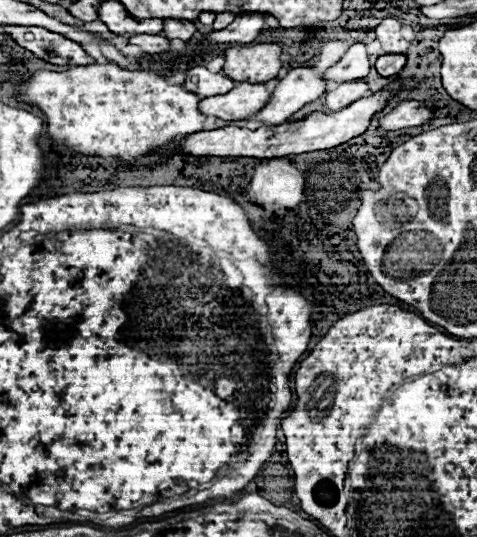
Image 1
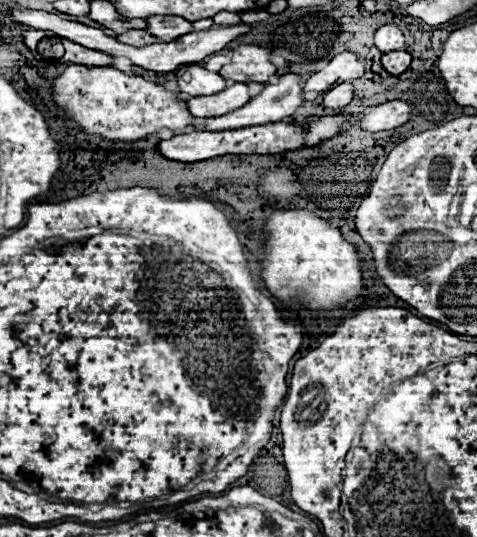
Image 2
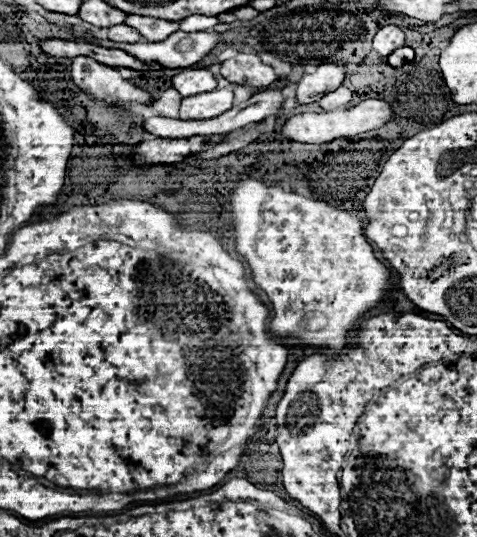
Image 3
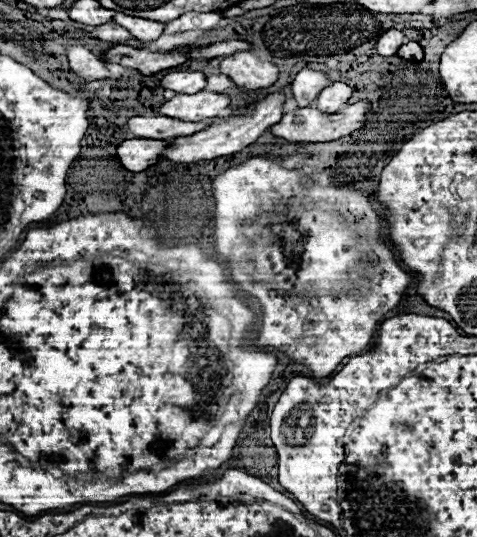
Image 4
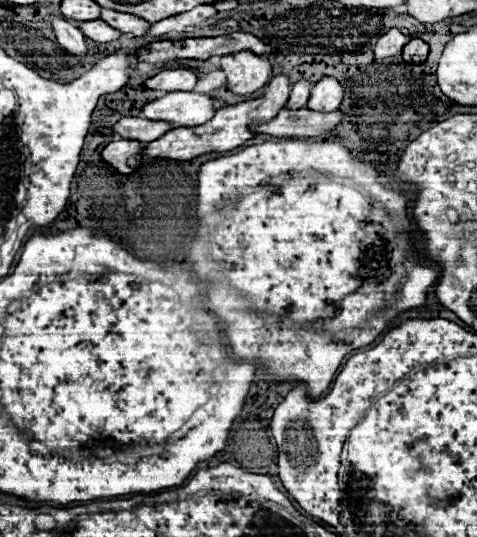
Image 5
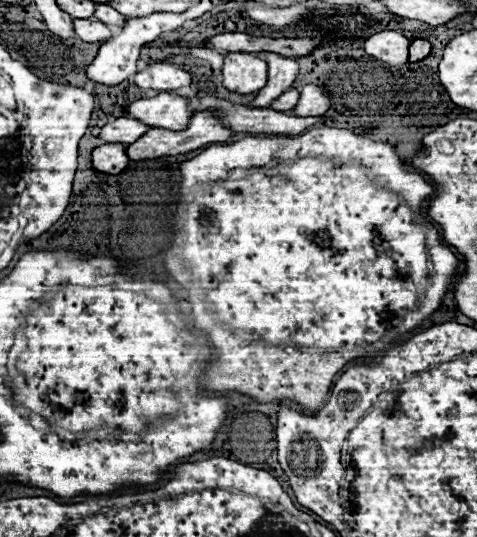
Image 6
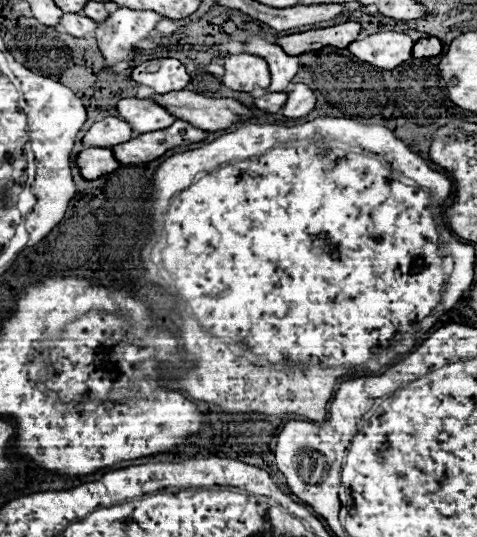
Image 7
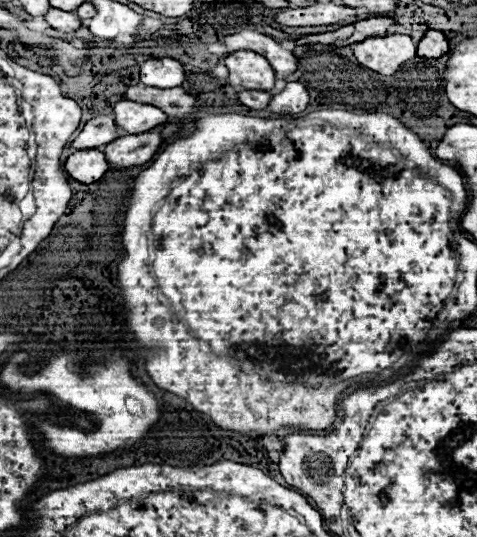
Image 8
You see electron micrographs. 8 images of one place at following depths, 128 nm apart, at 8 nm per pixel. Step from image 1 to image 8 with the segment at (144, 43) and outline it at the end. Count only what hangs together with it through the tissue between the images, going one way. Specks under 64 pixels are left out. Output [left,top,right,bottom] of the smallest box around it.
[44,8,82,32]

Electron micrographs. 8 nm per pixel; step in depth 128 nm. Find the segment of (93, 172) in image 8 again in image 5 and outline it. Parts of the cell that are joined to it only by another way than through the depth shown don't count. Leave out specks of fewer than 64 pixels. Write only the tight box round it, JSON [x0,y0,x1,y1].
[102,140,142,174]

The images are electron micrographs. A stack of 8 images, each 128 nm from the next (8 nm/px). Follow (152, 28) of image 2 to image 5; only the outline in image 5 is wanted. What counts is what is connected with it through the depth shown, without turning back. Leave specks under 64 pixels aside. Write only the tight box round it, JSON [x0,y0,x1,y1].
[100,8,148,36]

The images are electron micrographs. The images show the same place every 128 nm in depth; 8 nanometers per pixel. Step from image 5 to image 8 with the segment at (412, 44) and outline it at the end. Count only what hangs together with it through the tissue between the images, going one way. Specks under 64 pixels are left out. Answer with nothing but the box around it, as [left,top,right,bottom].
[418,30,448,58]

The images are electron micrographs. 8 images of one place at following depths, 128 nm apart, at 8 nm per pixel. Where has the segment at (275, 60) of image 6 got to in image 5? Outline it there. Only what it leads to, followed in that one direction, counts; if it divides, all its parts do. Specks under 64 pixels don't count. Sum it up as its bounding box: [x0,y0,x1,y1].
[142,74,290,160]

